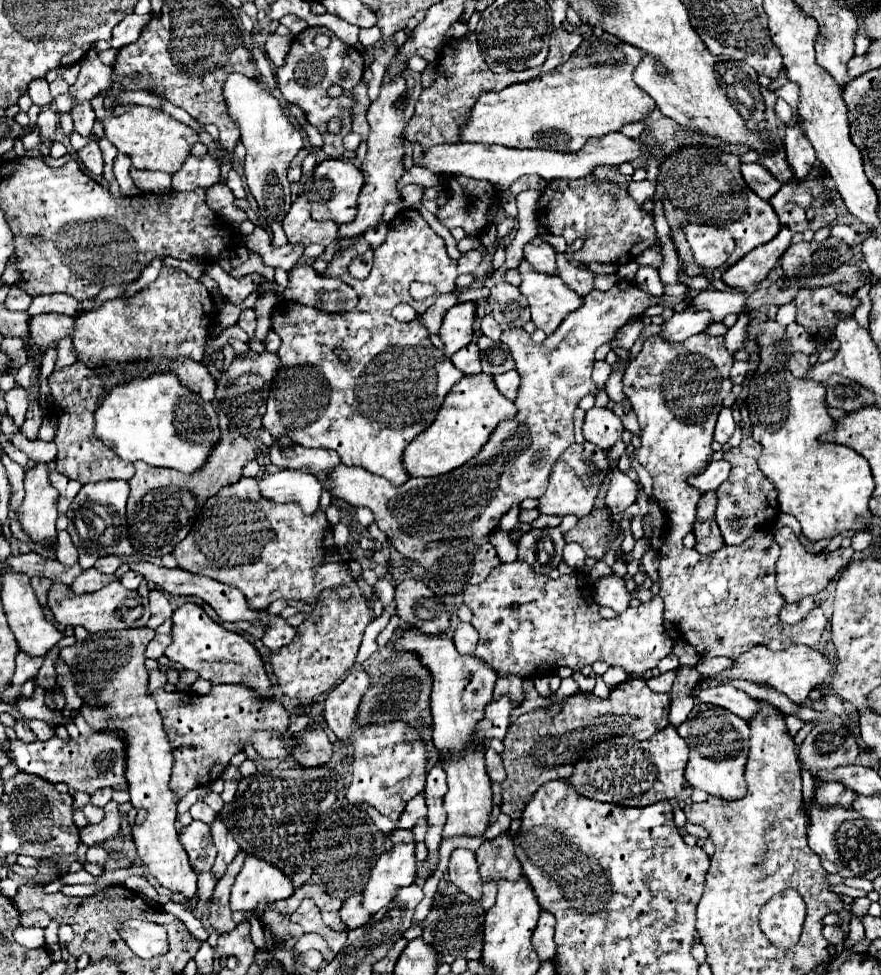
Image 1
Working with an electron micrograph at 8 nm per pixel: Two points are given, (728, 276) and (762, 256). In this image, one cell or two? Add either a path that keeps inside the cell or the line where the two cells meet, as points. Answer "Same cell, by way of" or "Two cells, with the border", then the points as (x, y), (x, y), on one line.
Same cell, by way of (746, 263)

